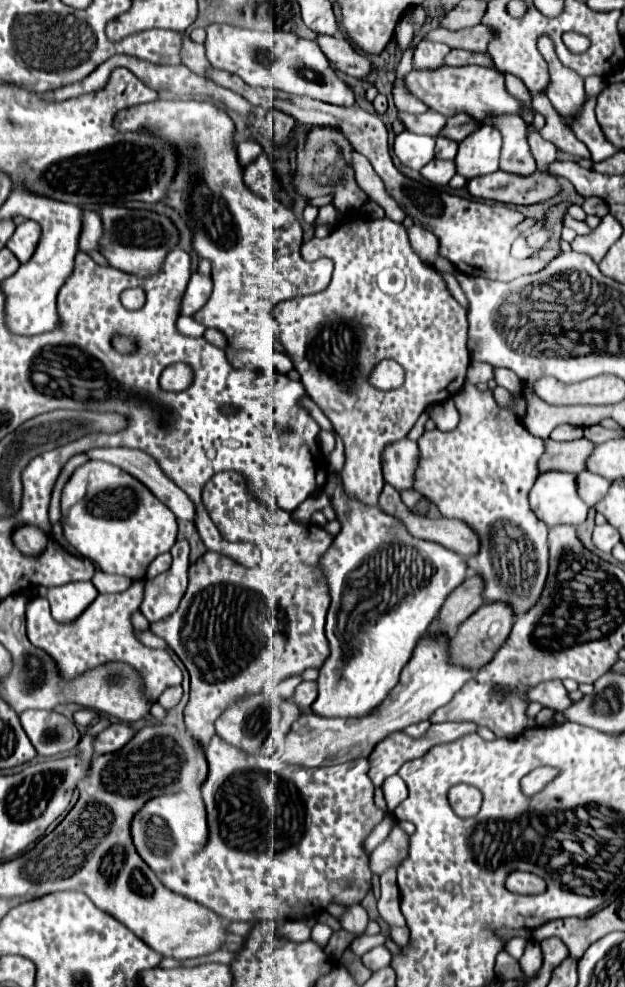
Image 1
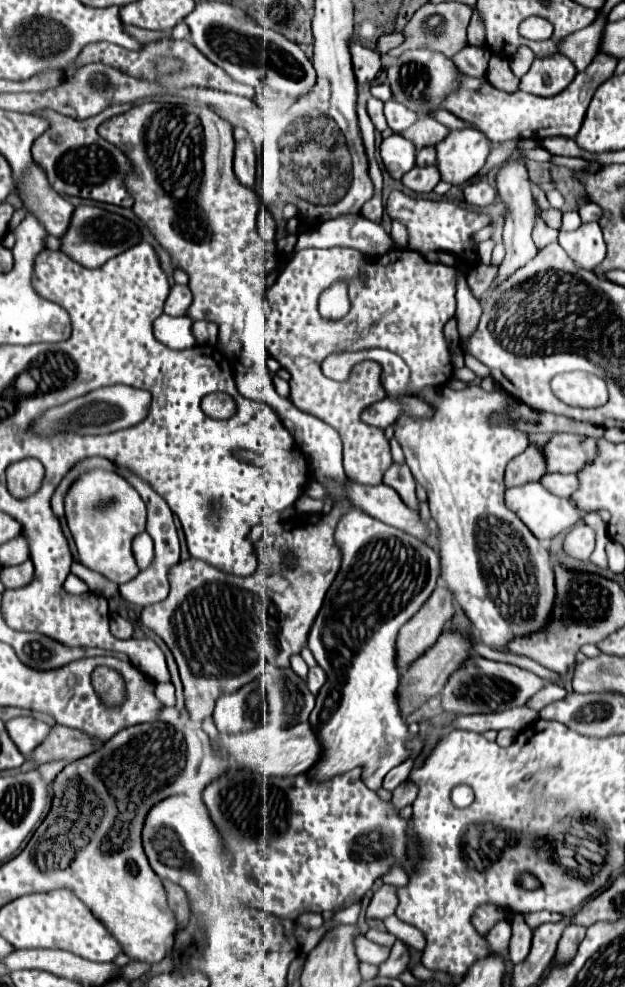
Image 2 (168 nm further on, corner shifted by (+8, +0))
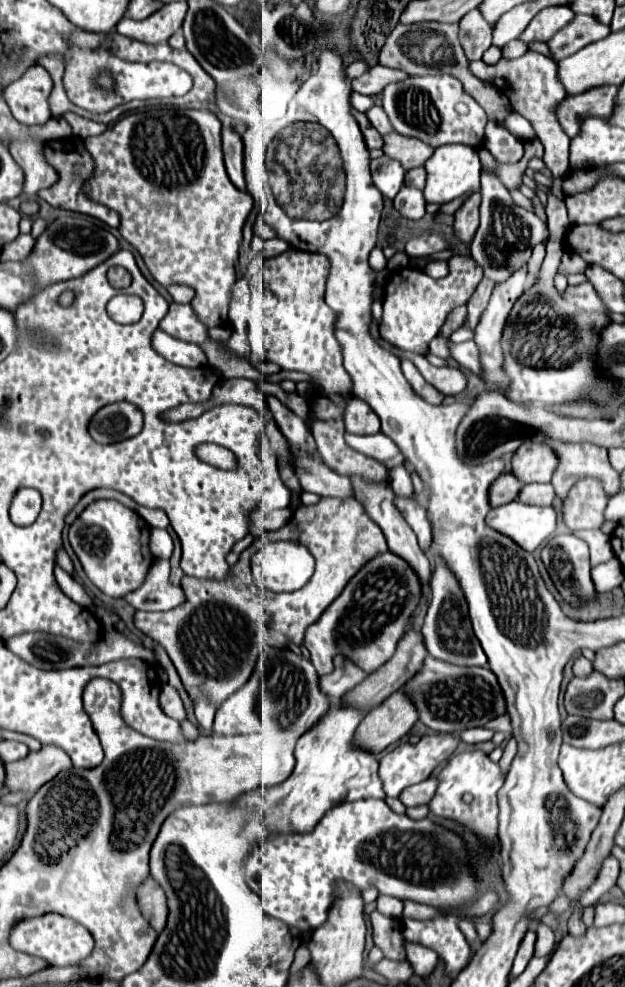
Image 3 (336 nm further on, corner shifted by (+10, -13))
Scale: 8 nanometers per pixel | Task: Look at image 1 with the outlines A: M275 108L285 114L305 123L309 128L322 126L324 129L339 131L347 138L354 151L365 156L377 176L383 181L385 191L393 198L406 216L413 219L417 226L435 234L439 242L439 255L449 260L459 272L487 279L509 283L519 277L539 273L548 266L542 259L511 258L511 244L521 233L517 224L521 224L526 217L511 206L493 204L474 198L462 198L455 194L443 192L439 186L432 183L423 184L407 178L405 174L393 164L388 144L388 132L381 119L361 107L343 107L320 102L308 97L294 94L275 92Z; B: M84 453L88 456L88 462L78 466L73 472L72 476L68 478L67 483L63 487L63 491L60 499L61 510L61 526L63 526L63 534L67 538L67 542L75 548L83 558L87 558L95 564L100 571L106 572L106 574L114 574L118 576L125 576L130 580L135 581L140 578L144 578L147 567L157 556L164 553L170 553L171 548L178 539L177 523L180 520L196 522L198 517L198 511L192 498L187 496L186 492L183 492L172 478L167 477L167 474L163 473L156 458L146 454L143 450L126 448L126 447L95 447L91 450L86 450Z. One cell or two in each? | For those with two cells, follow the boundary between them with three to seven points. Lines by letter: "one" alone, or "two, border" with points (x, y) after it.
A: one
B: two, border (89, 460), (100, 459), (107, 461), (134, 475), (178, 520)

